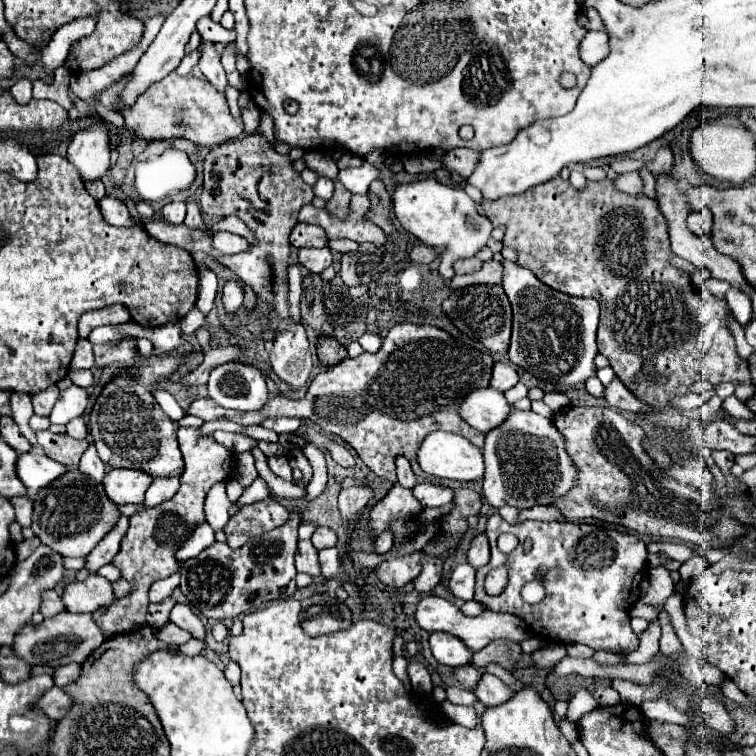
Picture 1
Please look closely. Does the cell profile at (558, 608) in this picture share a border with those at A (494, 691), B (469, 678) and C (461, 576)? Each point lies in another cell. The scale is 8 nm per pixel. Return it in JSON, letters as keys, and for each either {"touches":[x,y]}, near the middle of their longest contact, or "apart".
{"A":"apart","B":"apart","C":{"touches":[475,584]}}

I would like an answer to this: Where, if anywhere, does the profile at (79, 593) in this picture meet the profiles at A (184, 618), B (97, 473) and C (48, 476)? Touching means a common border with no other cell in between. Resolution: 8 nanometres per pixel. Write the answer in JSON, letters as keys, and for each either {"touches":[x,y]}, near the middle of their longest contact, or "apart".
{"A":"apart","B":"apart","C":"apart"}

